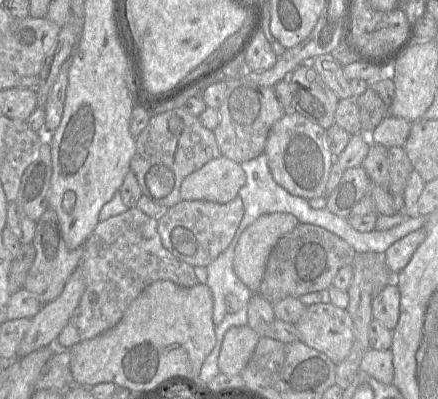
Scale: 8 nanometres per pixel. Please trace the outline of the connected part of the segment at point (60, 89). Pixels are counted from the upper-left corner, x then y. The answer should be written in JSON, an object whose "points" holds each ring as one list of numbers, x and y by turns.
{"points":[[69,57,61,66,58,77,53,84,45,104,45,128,44,132,52,133,60,124,68,85,68,74,72,62]]}

